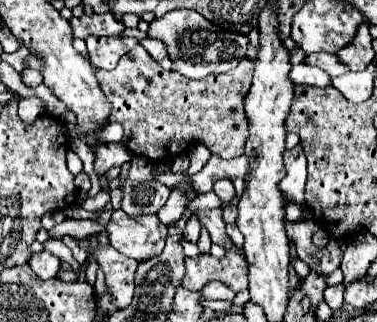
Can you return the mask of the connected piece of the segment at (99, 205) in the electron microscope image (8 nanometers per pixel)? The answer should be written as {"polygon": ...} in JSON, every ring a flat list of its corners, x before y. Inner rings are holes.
{"polygon":[[100,191,96,196,91,197,86,200,84,207,87,207,87,211,98,211,105,207,105,205,110,201,110,194,105,191]]}

